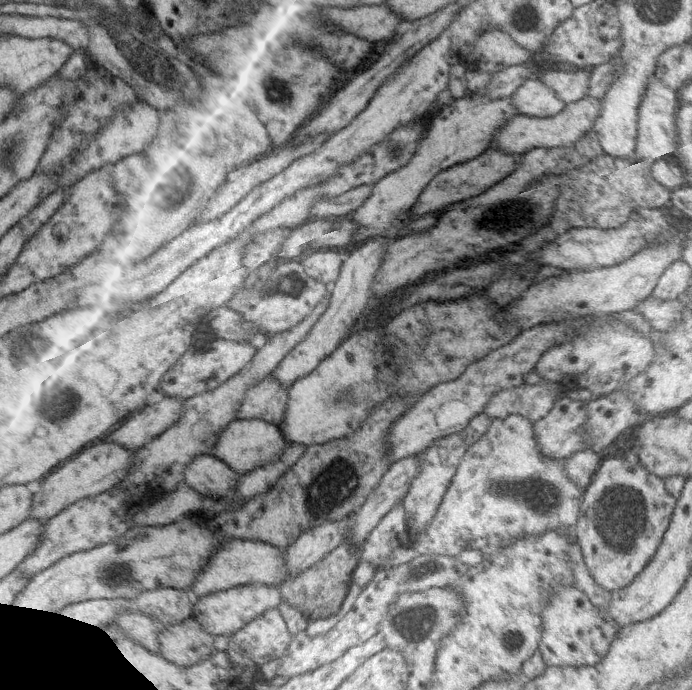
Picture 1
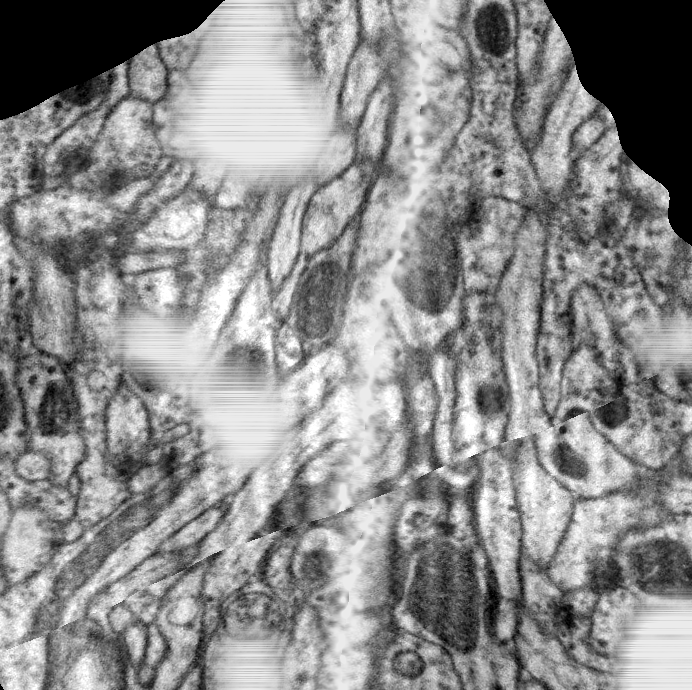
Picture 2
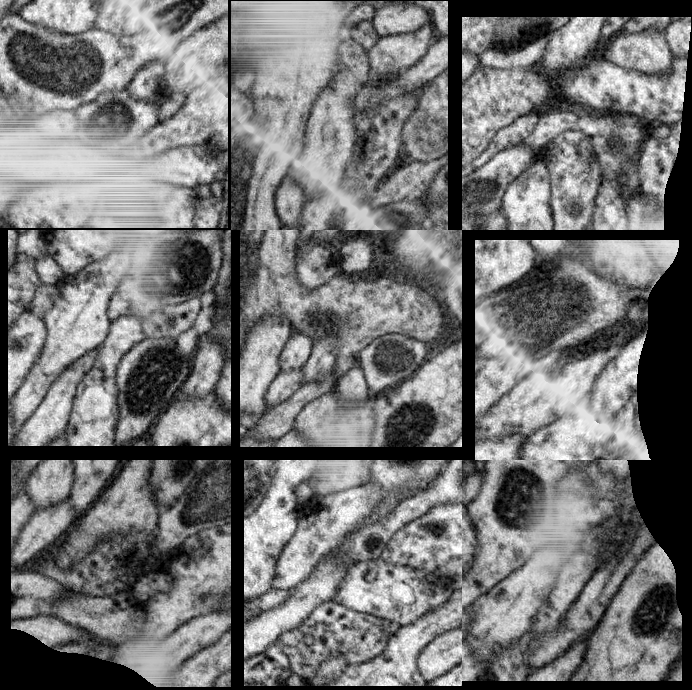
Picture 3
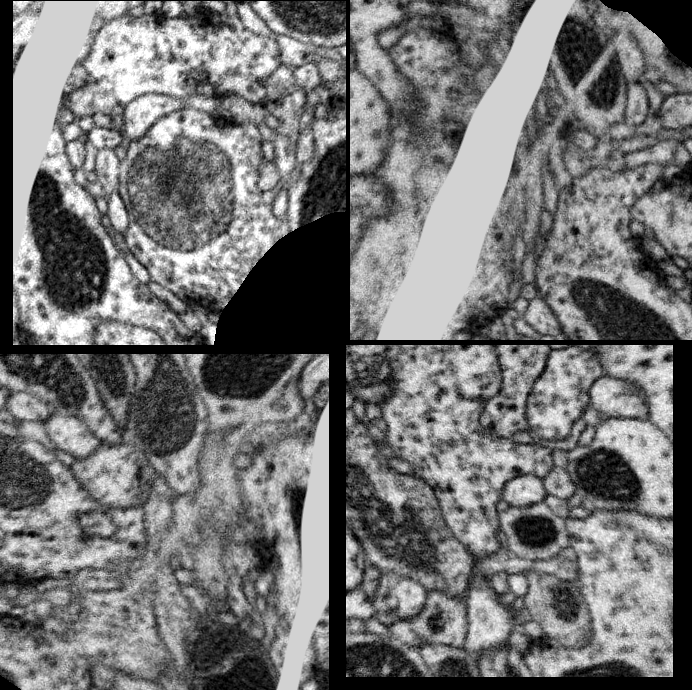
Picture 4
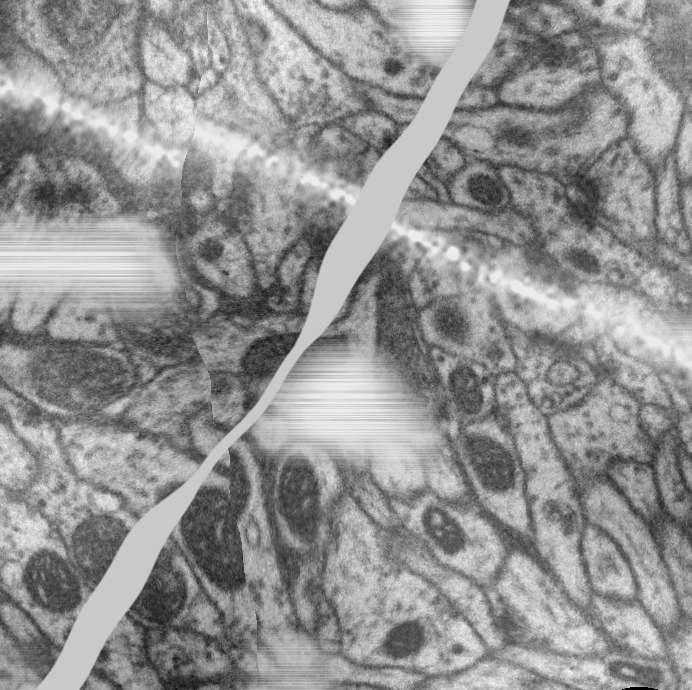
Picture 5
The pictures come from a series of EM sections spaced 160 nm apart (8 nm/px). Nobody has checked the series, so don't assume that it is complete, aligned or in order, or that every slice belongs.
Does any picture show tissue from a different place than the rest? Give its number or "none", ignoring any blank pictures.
4

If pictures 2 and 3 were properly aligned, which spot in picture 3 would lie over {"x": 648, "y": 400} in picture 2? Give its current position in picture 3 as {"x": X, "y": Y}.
{"x": 453, "y": 563}

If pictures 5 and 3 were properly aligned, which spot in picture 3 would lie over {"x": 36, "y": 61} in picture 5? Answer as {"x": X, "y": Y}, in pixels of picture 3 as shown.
{"x": 562, "y": 36}

